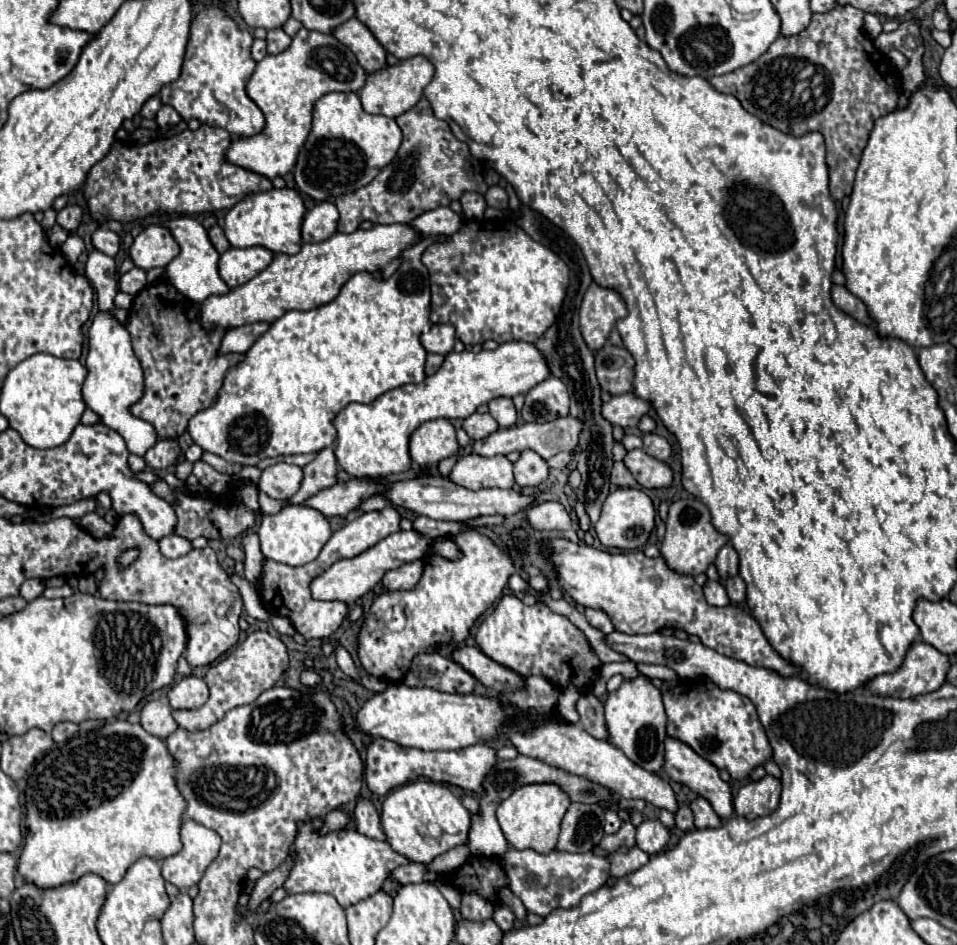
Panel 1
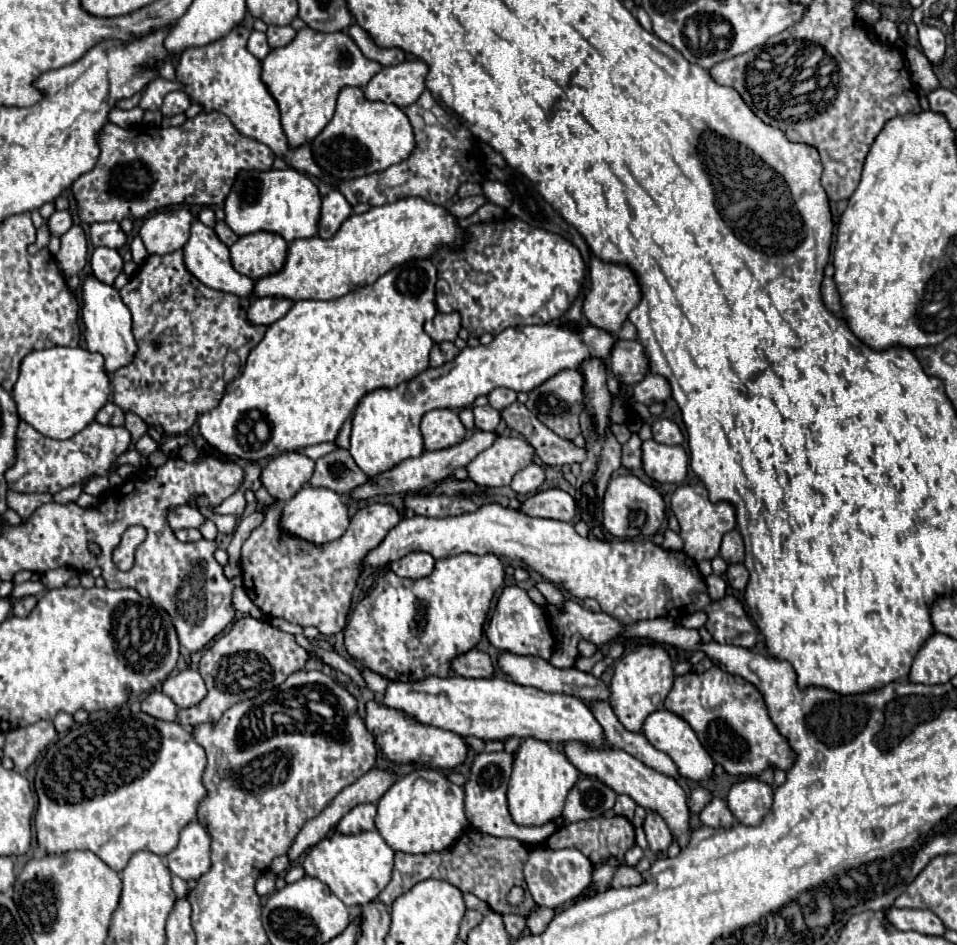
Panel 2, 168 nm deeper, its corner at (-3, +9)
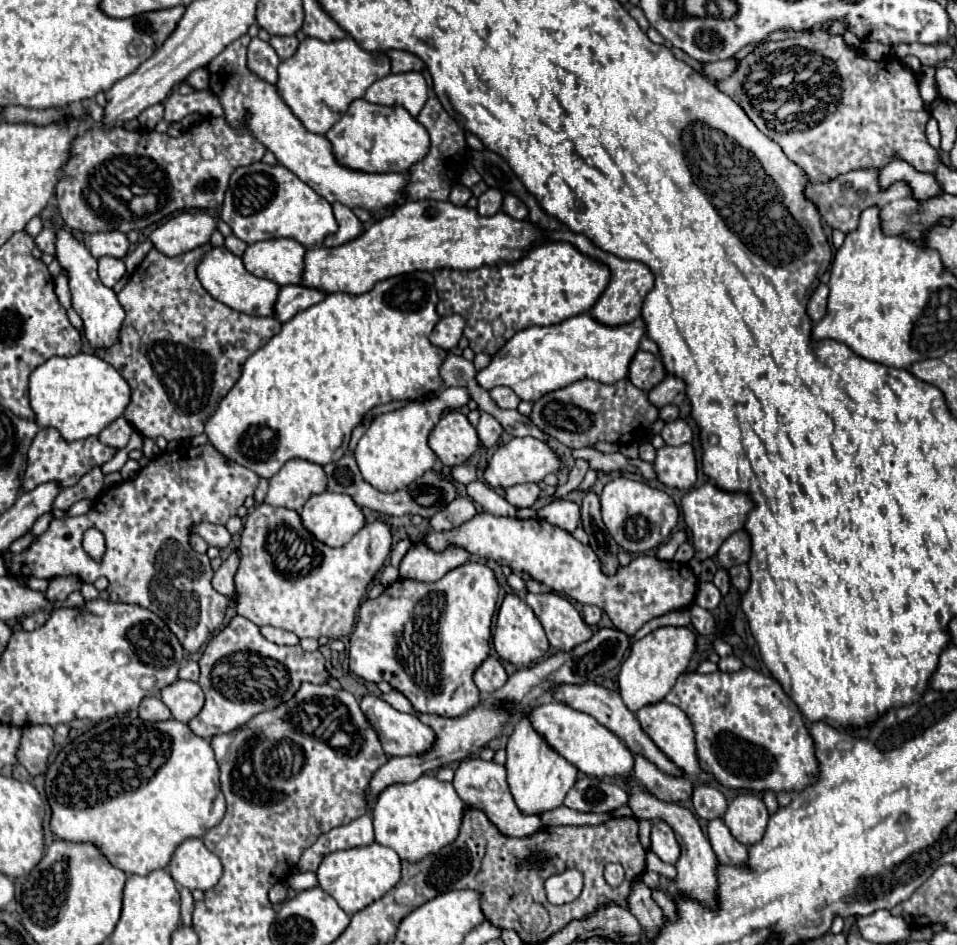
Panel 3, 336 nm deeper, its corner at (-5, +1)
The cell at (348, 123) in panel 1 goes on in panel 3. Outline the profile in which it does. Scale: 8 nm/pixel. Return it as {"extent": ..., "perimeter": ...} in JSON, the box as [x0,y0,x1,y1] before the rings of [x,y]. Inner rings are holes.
{"extent":[326,98,430,174],"perimeter":[[[358,98],[348,106],[326,138],[330,140],[332,152],[340,166],[370,174],[406,172],[412,164],[422,160],[430,148],[428,132],[404,108],[370,104],[364,98]]]}

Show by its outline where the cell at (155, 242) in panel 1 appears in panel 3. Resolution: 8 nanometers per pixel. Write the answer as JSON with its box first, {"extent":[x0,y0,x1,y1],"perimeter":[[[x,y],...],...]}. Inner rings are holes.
{"extent":[150,210,216,256],"perimeter":[[[201,210],[181,211],[150,234],[154,248],[166,256],[180,256],[208,244],[216,220]]]}

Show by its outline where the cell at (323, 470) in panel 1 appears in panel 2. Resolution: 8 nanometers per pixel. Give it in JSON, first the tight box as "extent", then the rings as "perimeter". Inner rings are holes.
{"extent":[308,448,370,496],"perimeter":[[[338,448],[316,460],[316,470],[308,484],[330,488],[342,496],[350,496],[368,480],[370,478],[356,466],[352,454],[344,448]]]}

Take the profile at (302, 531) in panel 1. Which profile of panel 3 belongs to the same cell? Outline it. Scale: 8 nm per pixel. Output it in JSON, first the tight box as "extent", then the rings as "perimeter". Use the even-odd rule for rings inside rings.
{"extent":[302,492,364,548],"perimeter":[[[322,492],[302,506],[304,528],[326,546],[340,548],[364,526],[364,514],[348,494]]]}

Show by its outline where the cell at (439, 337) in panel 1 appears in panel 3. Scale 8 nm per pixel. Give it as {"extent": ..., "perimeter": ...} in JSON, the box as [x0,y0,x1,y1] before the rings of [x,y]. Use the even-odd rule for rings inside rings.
{"extent":[430,314,464,350],"perimeter":[[[458,314],[440,318],[440,322],[434,326],[430,334],[430,342],[442,350],[452,350],[456,348],[462,330],[464,330],[464,318],[460,318]]]}

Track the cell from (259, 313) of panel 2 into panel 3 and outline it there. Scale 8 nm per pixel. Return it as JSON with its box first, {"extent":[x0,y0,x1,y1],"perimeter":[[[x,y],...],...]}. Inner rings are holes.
{"extent":[274,286,326,324],"perimeter":[[[282,286],[278,292],[278,300],[274,304],[274,318],[284,324],[288,322],[292,316],[296,316],[298,312],[318,304],[326,294],[306,288],[306,286]]]}

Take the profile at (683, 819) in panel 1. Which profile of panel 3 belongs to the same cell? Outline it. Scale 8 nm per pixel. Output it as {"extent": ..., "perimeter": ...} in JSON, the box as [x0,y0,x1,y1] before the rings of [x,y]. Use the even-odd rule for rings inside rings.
{"extent":[692,784,726,820],"perimeter":[[[700,784],[694,788],[692,802],[694,802],[696,814],[704,820],[722,818],[726,812],[726,798],[722,796],[722,792],[706,784]]]}

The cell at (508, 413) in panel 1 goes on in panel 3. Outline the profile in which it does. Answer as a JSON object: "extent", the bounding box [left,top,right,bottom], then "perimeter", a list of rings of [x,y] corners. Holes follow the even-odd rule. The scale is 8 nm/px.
{"extent":[490,386,520,408],"perimeter":[[[498,386],[498,388],[492,388],[490,390],[490,396],[492,400],[500,406],[500,408],[516,408],[520,404],[520,398],[506,386]]]}

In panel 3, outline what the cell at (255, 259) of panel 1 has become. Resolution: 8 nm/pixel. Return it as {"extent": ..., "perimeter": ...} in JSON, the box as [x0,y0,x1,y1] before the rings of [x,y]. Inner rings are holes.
{"extent":[242,238,304,286],"perimeter":[[[274,238],[250,244],[242,254],[242,262],[250,274],[288,286],[298,284],[302,278],[304,252],[304,246],[296,240]]]}

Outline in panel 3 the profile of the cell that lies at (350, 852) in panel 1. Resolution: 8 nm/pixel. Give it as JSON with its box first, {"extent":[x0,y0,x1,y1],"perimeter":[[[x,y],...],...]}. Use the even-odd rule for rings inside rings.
{"extent":[316,842,400,916],"perimeter":[[[372,842],[368,846],[326,854],[316,870],[316,876],[318,886],[326,890],[348,916],[354,916],[396,886],[396,882],[400,880],[400,858],[392,848]]]}

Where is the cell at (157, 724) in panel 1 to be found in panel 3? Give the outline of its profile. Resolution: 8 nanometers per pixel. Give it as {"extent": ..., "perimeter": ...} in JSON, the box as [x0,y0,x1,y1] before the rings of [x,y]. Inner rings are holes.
{"extent":[140,698,170,722],"perimeter":[[[144,698],[140,702],[140,718],[148,720],[148,722],[162,722],[162,720],[170,720],[170,708],[160,700],[160,698]]]}

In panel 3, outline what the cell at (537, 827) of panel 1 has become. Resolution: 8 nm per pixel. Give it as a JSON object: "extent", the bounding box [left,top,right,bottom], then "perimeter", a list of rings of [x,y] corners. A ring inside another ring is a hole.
{"extent":[506,718,578,814],"perimeter":[[[520,718],[514,724],[514,732],[508,740],[506,752],[508,752],[506,772],[508,772],[510,792],[522,814],[542,814],[562,806],[568,790],[578,780],[578,768],[570,764],[566,758],[562,758],[560,754],[556,754],[544,742],[544,738],[540,738],[540,734],[532,730],[526,718]]]}

